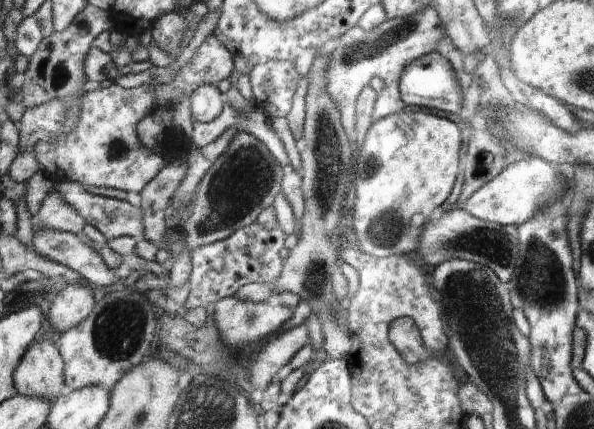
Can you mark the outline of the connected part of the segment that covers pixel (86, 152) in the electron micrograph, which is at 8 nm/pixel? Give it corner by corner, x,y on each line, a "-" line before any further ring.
211,34
201,49
195,54
195,57
183,68
177,70
177,79
173,83
156,86
155,84
143,84
138,88
124,88
119,83
114,83
107,88
85,92
80,99
80,116
76,130
70,134
65,133
64,123
70,112
70,107
66,101
54,99
44,103
41,107
25,111
22,120
17,123
21,131
21,151
26,150
36,153
43,169
56,181
81,181
85,187
117,187
125,191
137,191
141,193
151,181
161,173
161,170
175,160
188,161
189,154
192,152
192,140
189,140
181,131
175,130
175,133
167,137
167,142
160,146
159,150
152,150
144,143
140,137
139,125
146,117
157,112
175,111
175,107
180,103
180,99
185,94
191,94
197,91
202,85
217,85
222,79
231,77
235,71
235,58
229,49
220,42
214,34

